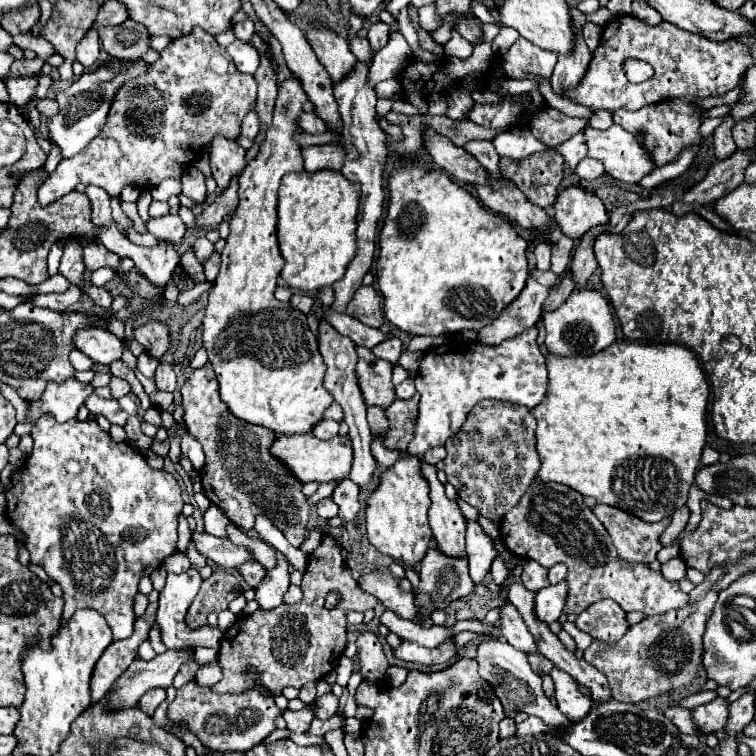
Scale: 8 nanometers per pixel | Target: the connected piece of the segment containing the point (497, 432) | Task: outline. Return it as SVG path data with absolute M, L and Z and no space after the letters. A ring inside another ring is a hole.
M501 400L479 402L467 414L463 428L445 444L447 456L443 458L443 472L447 474L447 482L457 488L459 498L477 508L481 516L499 522L537 476L539 456L535 450L535 428L535 418L529 408L521 404Z

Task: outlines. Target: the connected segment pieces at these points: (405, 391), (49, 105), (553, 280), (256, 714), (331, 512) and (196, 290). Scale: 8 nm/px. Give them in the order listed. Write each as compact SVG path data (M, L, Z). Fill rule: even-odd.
M405 380L405 382L401 382L399 386L395 386L395 396L397 396L399 400L409 400L413 394L415 394L415 384L413 384L413 380Z
M31 96L29 102L33 102L35 108L37 108L41 114L45 114L45 116L55 114L55 110L57 110L57 104L55 104L51 98L37 98L37 96Z
M531 270L529 272L529 276L531 278L535 278L539 284L543 284L543 286L547 286L547 288L553 288L557 282L559 282L559 276L557 274L553 274L551 270L549 272L543 272L543 270Z
M189 680L177 690L175 700L169 704L167 718L185 724L203 742L203 746L215 752L247 752L275 730L275 718L281 714L273 698L263 696L259 688L261 686L253 686L241 694L217 694L211 692L211 688L197 686L195 680Z
M329 496L329 498L323 498L317 506L315 506L315 512L319 514L319 518L333 518L333 516L337 516L337 512L339 512L339 506L333 502L333 498Z
M210 282L196 283L195 286L185 292L181 292L178 296L177 303L182 306L187 306L195 302L204 292L212 287Z

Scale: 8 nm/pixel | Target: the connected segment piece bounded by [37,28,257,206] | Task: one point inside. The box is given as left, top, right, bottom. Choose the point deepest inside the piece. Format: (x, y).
(157, 123)

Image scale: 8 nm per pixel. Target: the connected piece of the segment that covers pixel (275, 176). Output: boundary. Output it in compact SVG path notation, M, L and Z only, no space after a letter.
M289 78L279 86L273 124L267 130L261 152L239 176L239 206L229 222L231 234L223 248L221 270L213 290L209 292L209 304L203 316L203 348L207 350L209 362L213 364L219 380L221 400L239 420L265 426L275 434L305 434L313 430L313 426L321 420L323 410L333 402L331 394L323 388L325 364L317 350L317 340L307 326L307 316L273 296L283 266L283 256L277 246L277 190L287 172L303 170L301 148L293 142L293 134L299 132L297 118L303 102L307 100L309 98L297 78Z

